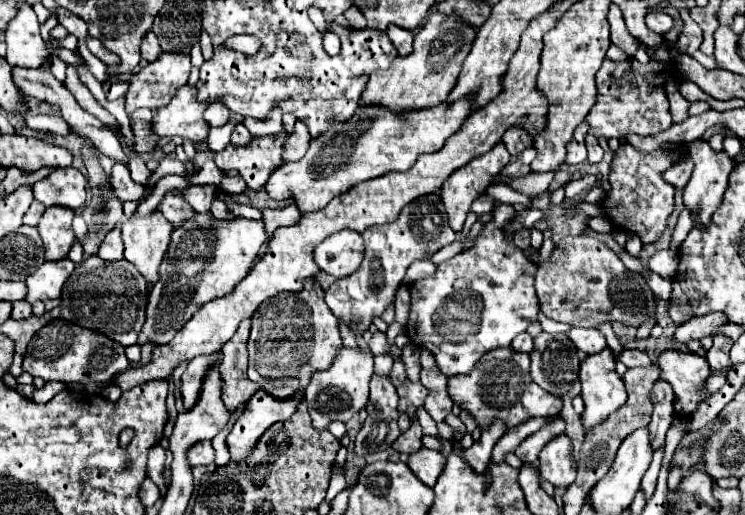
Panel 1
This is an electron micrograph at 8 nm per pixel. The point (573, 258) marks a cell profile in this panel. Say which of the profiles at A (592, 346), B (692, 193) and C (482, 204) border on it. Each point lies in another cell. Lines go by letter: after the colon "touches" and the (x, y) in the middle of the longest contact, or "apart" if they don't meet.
A: touches (583, 327)
B: apart
C: apart

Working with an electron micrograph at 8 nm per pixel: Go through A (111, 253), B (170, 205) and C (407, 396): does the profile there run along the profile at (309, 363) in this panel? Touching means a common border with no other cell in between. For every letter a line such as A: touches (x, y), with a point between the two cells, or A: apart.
A: apart
B: apart
C: apart

